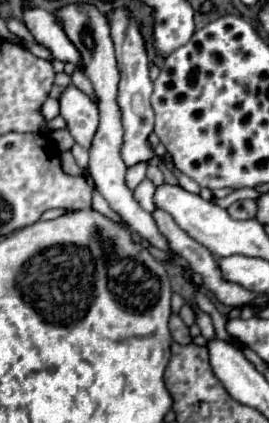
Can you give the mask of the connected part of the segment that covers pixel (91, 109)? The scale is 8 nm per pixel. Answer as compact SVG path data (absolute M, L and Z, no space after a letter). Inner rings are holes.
M70 85L60 95L60 115L66 119L74 141L88 149L98 127L98 107L94 101L84 91Z

